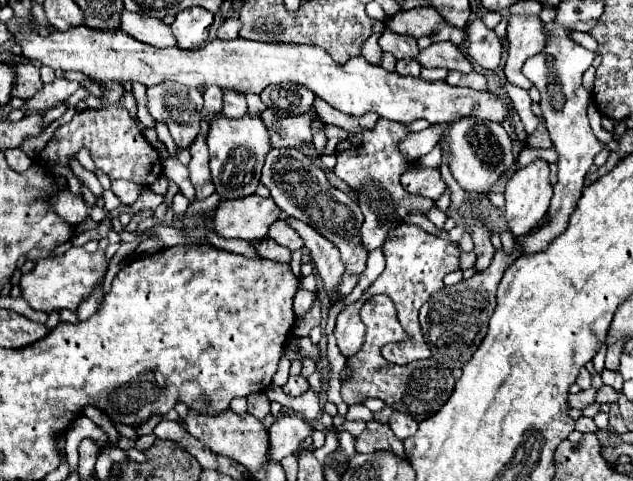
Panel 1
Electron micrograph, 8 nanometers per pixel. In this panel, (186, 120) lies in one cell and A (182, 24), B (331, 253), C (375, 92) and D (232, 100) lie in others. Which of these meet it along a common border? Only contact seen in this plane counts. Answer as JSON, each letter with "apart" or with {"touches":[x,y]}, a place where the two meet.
{"A":"apart","B":"apart","C":{"touches":[174,82]},"D":"apart"}

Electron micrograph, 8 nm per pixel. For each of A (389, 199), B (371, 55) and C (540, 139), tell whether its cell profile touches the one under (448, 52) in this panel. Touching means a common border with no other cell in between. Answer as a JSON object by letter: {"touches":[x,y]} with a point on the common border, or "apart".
{"A":"apart","B":"apart","C":"apart"}

